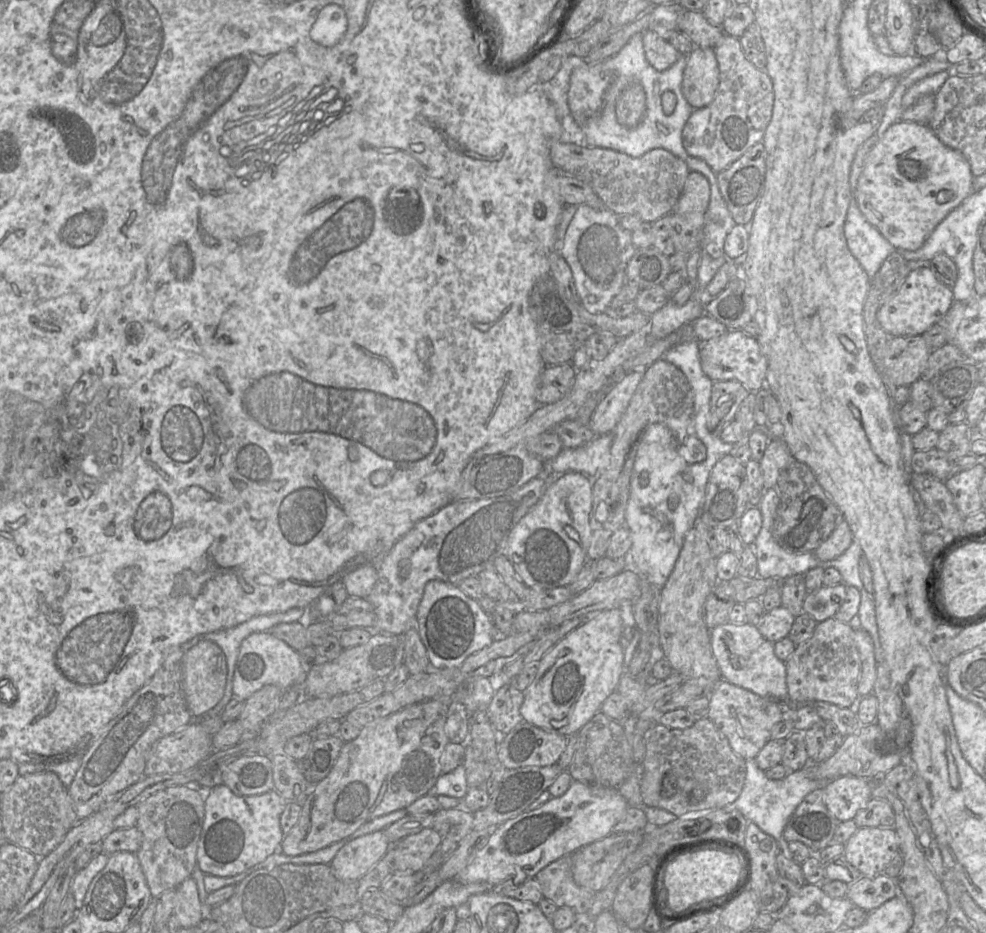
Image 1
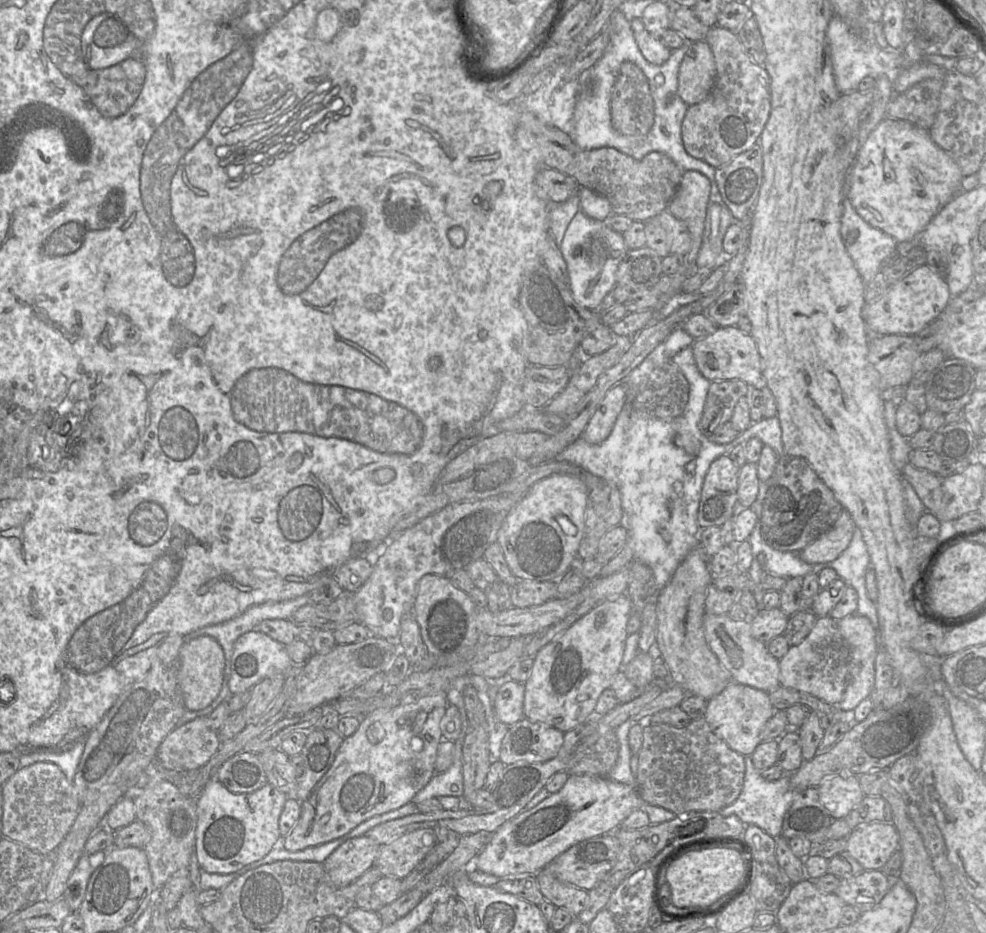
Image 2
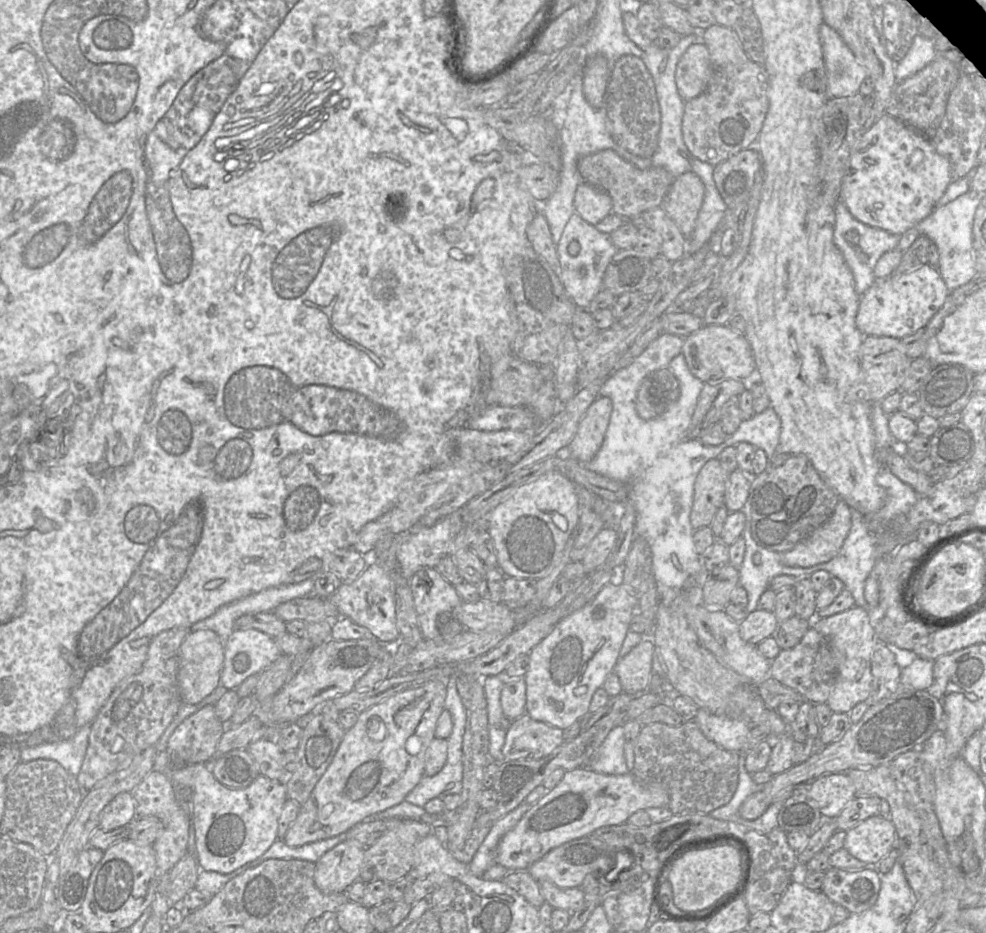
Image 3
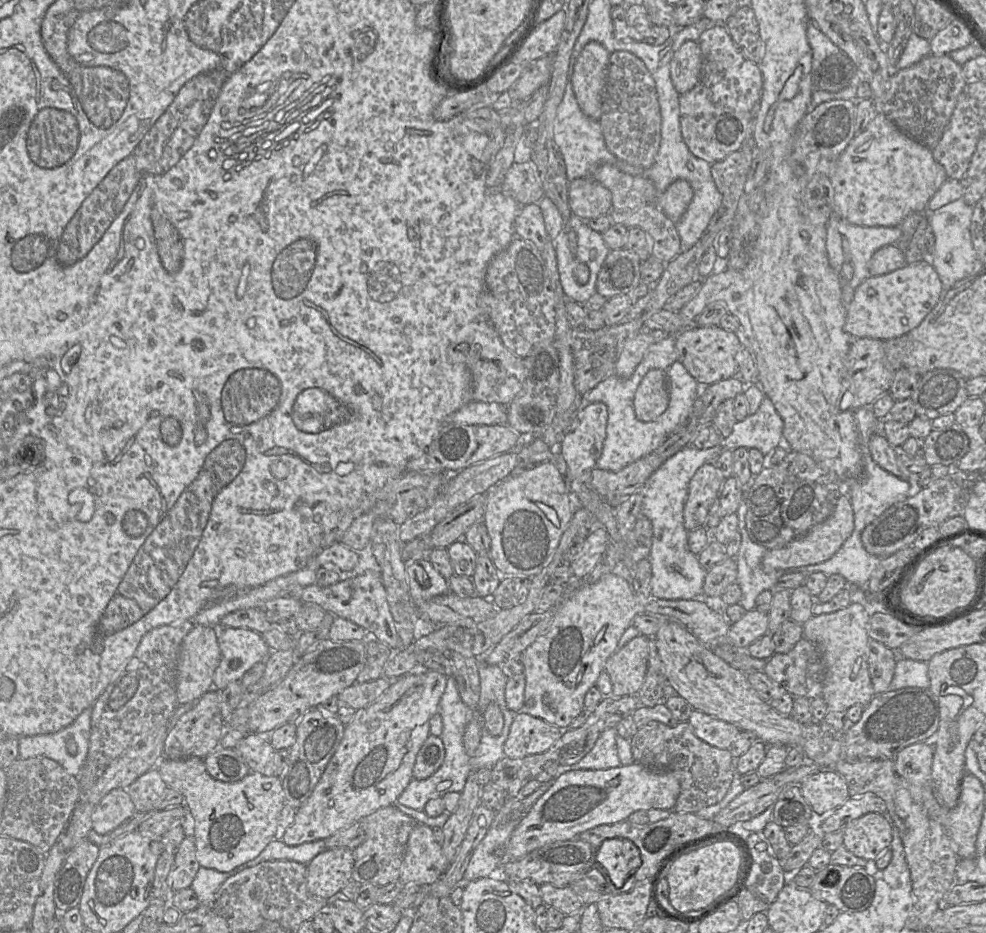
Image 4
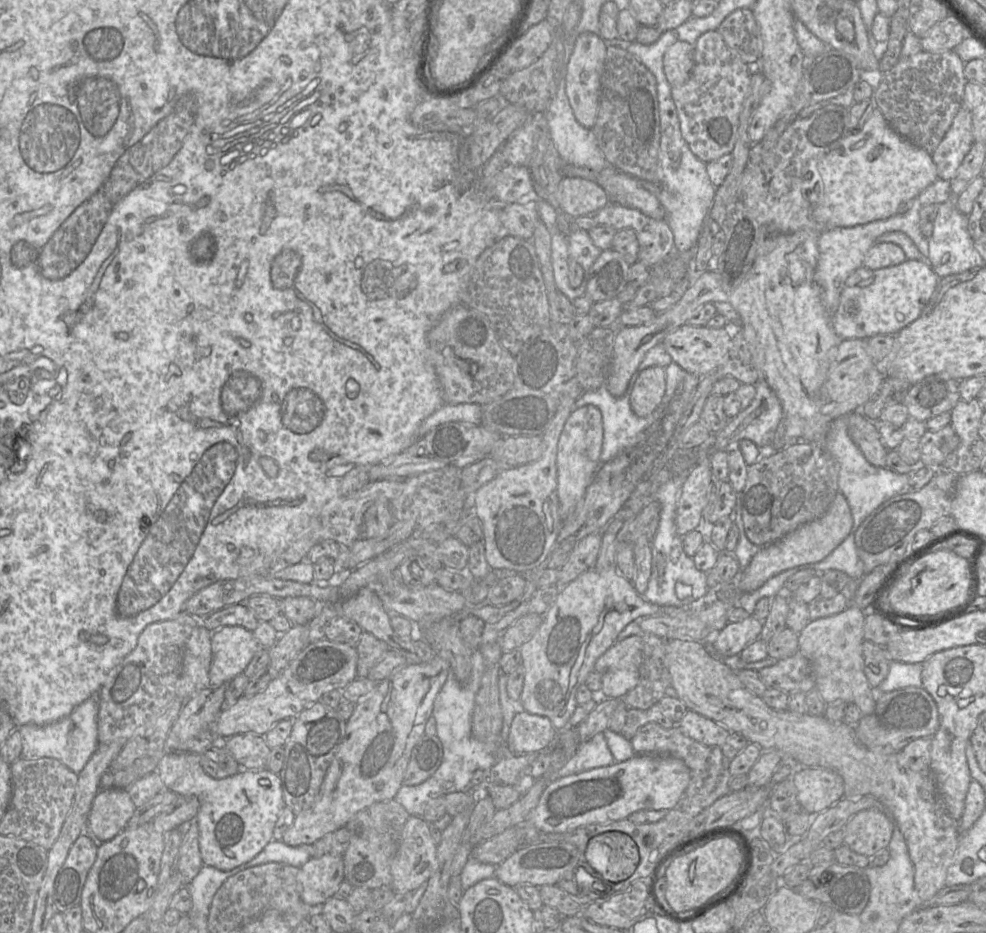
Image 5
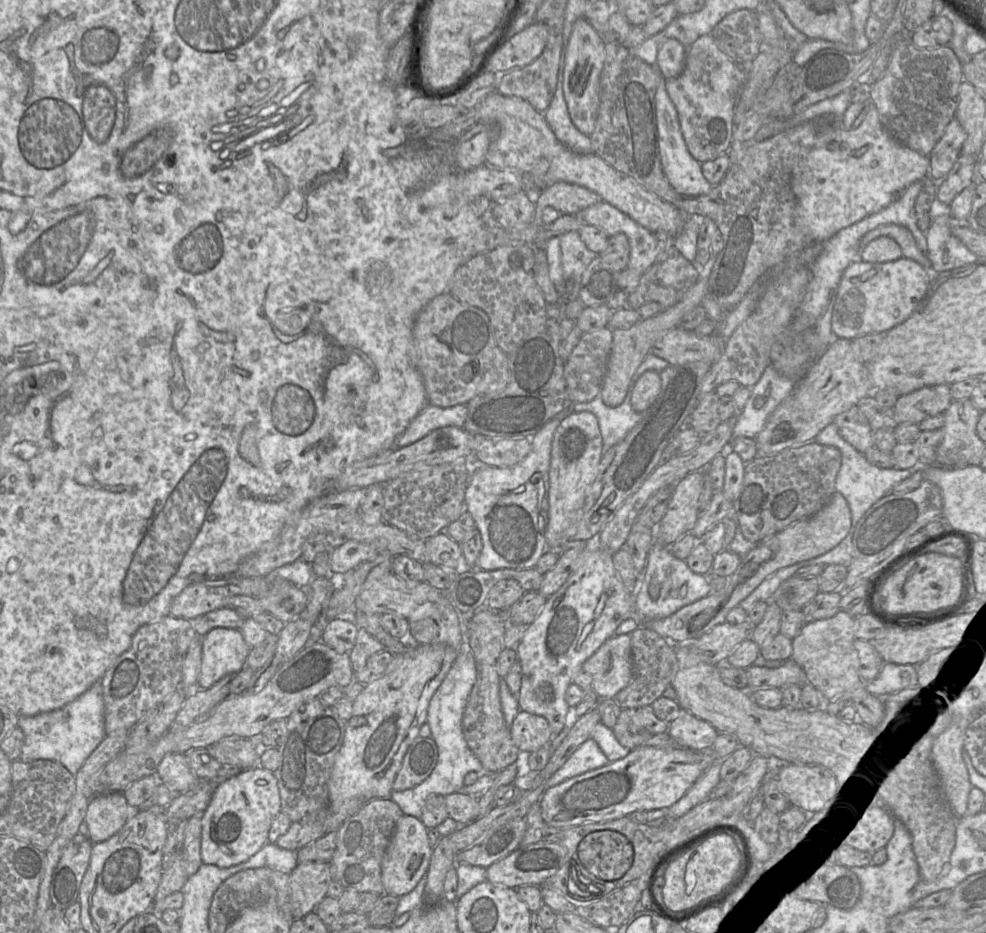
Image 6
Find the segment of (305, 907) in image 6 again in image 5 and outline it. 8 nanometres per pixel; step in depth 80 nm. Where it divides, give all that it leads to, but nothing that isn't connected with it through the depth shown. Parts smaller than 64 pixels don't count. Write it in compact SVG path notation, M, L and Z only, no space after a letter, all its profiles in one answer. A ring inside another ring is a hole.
M325 854L309 859L297 875L302 901L314 908L334 897L344 880L342 856Z

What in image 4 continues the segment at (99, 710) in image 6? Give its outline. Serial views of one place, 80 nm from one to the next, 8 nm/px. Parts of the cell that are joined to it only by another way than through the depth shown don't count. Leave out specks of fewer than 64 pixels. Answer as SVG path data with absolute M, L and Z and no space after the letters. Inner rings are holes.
M92 707L55 733L20 737L19 758L46 757L60 764L68 774L78 777L88 756L91 716Z

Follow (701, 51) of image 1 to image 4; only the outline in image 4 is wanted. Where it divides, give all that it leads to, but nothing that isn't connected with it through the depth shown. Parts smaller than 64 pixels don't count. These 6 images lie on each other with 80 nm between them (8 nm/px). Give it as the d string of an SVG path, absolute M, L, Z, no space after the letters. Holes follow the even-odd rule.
M686 41L673 54L670 77L679 95L690 91L699 81L702 55L697 41Z

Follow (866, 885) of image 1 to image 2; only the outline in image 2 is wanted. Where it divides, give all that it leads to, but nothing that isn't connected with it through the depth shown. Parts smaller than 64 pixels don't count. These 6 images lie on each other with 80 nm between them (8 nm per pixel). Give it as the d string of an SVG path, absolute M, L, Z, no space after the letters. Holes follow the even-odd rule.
M863 870L861 874L840 879L835 894L860 913L870 911L878 905L889 891L892 879L881 870Z

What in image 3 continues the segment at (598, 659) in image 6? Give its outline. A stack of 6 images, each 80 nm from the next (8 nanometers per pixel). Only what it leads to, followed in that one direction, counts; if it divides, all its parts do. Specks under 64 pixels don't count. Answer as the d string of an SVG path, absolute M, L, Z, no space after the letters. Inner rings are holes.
M645 637L627 655L619 658L613 672L618 676L622 691L628 694L649 691L654 643Z

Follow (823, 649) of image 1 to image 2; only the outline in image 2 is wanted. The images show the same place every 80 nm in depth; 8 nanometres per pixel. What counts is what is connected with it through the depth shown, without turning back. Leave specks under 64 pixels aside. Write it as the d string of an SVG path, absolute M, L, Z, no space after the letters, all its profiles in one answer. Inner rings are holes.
M829 616L818 617L805 639L789 648L779 660L781 686L808 693L830 705L839 704L849 682L850 652L837 621Z

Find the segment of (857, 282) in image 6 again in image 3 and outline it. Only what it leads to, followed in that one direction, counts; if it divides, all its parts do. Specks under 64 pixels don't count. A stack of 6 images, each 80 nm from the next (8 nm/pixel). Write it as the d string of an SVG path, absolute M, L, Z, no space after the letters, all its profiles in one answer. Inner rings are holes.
M929 264L901 275L876 279L860 296L856 326L864 336L901 339L924 328L943 306L949 290L937 268Z

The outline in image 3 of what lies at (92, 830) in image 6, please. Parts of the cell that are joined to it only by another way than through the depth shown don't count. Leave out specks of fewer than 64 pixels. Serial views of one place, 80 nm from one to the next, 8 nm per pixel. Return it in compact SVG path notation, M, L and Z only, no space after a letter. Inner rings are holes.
M119 793L102 811L99 829L110 832L127 826L137 817L135 800L131 793Z

